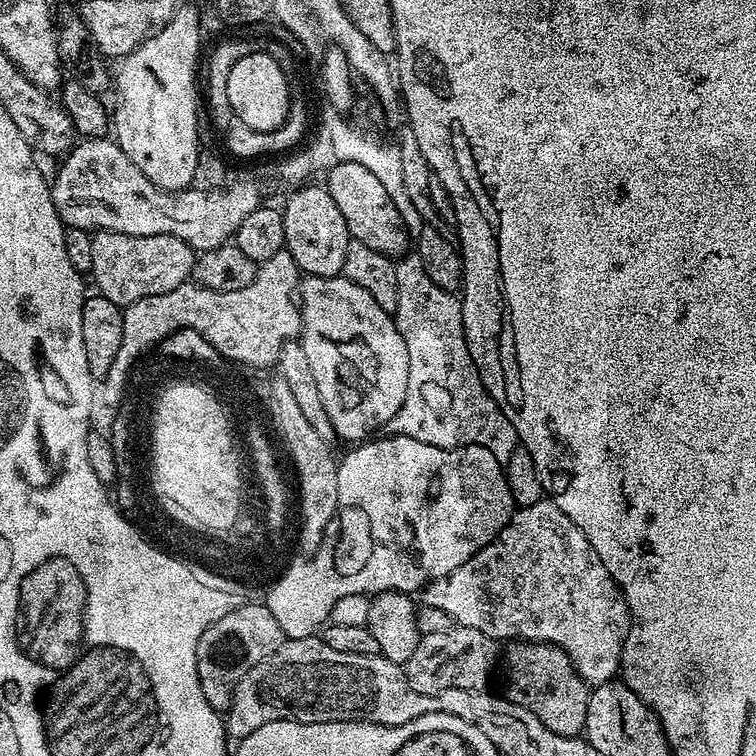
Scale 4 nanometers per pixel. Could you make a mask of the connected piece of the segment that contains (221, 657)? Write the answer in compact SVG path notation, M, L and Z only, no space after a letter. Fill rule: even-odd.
M244 603L241 608L230 610L224 618L218 618L218 622L208 625L208 629L198 642L198 650L196 651L198 682L202 682L202 694L206 694L206 702L210 702L210 706L215 712L227 713L238 682L242 682L242 678L255 664L262 662L270 654L274 654L274 650L278 650L278 646L284 643L285 639L282 626L278 626L274 614L270 614L267 606L260 603Z

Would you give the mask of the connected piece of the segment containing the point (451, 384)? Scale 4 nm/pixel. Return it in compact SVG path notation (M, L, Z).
M405 254L396 260L398 274L398 306L394 319L402 334L402 342L406 342L406 354L410 354L410 378L406 382L406 398L398 410L394 428L401 436L418 438L418 442L426 442L426 446L439 448L461 448L463 444L486 446L500 464L510 458L510 450L518 447L516 431L502 414L502 410L494 402L494 398L486 390L474 362L470 358L470 350L466 346L466 334L462 326L462 310L460 301L455 295L430 278L426 274L426 266L422 266L422 258L415 254Z

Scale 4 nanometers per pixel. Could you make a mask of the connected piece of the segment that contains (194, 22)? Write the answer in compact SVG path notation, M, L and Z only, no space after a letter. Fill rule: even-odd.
M181 6L173 12L172 17L155 34L143 40L130 55L123 57L119 61L120 73L117 74L116 72L114 76L114 90L116 88L116 108L114 104L115 142L124 151L126 158L130 158L130 162L134 162L134 166L138 166L138 170L142 170L142 174L146 174L146 178L150 178L150 182L154 182L154 186L164 188L170 193L185 191L193 183L194 170L198 166L198 154L202 151L202 144L200 144L200 120L196 117L196 63L199 60L201 63L200 16L194 9Z

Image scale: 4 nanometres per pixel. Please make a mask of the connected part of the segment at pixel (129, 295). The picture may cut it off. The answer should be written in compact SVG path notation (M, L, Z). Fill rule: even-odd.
M99 231L91 240L95 291L121 306L154 294L166 294L185 283L194 272L191 246L173 236L131 236Z

